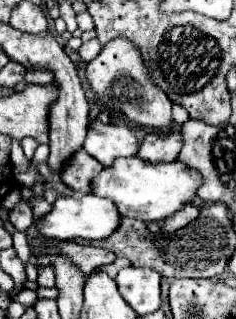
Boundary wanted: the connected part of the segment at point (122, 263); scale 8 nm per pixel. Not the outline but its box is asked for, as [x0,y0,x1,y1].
[97,258,131,279]

